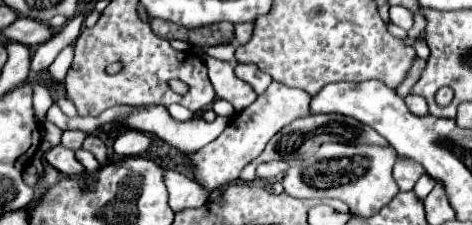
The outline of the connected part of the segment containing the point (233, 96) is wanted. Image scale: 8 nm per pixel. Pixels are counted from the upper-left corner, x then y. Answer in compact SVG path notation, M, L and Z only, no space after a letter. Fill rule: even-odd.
M204 57L204 63L208 67L208 75L210 75L210 81L216 89L216 95L220 99L230 101L238 113L244 111L246 105L252 105L256 101L258 95L252 91L252 87L248 83L240 81L234 75L232 63L218 61L212 57Z

